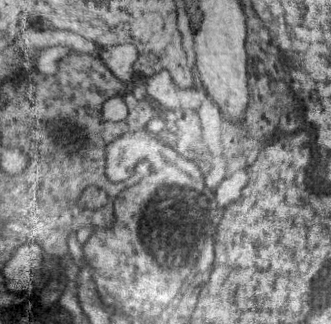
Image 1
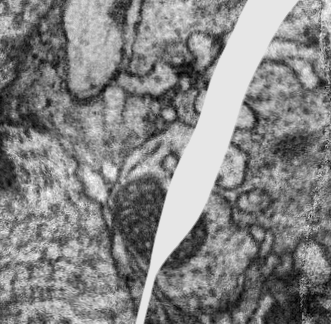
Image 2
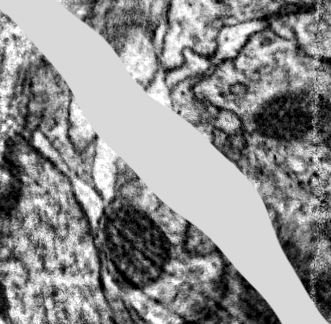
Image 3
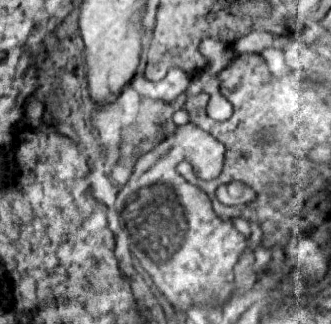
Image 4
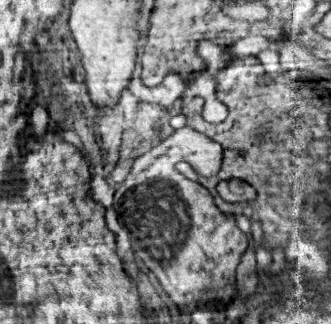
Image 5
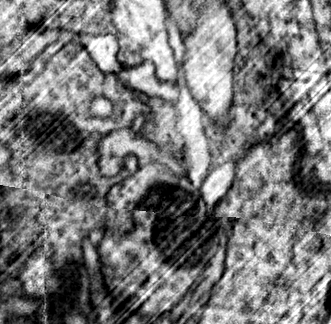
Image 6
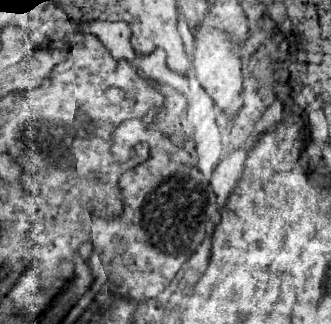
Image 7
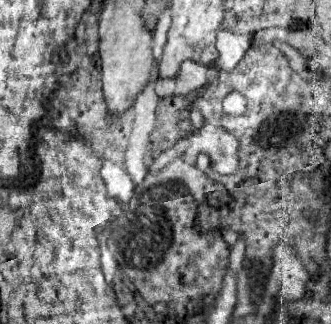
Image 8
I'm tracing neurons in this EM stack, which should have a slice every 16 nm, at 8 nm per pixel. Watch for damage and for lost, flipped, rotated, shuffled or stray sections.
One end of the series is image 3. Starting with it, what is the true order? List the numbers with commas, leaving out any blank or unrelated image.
3, 7, 6, 8, 1, 2, 4, 5

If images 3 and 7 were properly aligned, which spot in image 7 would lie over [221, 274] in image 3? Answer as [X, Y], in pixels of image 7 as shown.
[95, 275]

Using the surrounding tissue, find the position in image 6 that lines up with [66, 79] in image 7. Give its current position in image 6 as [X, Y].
[55, 61]

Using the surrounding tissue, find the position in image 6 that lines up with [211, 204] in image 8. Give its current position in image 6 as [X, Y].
[91, 196]

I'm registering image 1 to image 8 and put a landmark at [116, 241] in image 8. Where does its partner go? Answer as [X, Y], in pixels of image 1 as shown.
[197, 237]

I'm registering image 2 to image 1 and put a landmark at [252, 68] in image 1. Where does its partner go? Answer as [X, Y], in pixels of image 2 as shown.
[59, 59]

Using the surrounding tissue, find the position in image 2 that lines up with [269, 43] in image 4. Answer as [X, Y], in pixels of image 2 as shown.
[294, 53]

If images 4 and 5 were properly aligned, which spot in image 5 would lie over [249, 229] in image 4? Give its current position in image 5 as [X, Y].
[251, 229]

